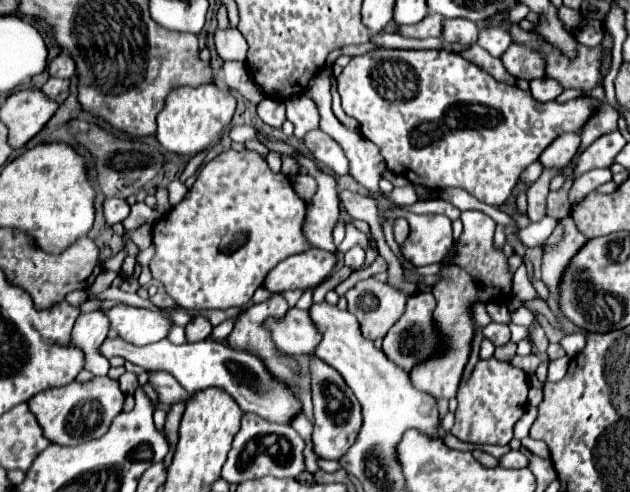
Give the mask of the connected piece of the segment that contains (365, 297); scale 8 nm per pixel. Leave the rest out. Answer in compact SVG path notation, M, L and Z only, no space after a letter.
M376 279L358 281L348 293L348 311L356 315L366 339L382 339L404 313L406 297L402 291Z

